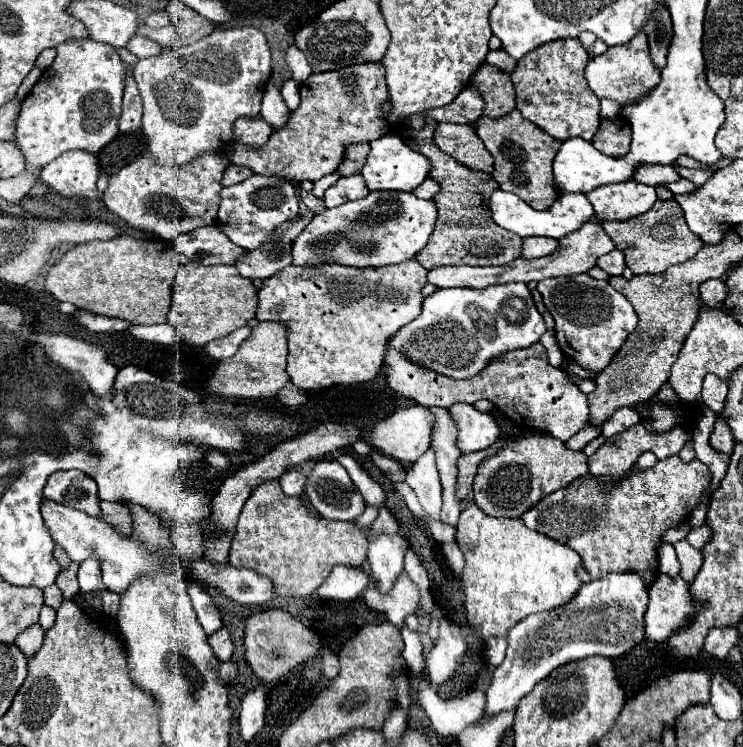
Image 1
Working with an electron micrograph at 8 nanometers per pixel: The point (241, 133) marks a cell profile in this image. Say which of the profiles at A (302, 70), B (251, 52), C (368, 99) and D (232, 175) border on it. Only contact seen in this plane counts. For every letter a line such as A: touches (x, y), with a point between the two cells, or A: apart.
A: apart
B: touches (235, 121)
C: touches (254, 148)
D: apart

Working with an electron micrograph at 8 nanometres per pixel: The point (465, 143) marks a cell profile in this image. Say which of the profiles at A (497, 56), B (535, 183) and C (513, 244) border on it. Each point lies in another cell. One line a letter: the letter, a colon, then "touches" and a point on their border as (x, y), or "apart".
A: apart
B: touches (485, 148)
C: touches (454, 158)

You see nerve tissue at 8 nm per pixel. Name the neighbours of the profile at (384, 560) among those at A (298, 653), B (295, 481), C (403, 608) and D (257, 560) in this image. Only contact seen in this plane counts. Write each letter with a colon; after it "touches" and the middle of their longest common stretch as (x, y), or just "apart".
A: apart
B: apart
C: touches (391, 587)
D: touches (367, 548)

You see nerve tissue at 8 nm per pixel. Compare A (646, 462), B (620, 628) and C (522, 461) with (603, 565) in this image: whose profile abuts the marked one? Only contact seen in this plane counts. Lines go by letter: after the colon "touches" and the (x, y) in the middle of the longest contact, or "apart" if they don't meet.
A: touches (643, 470)
B: touches (622, 572)
C: touches (549, 493)

